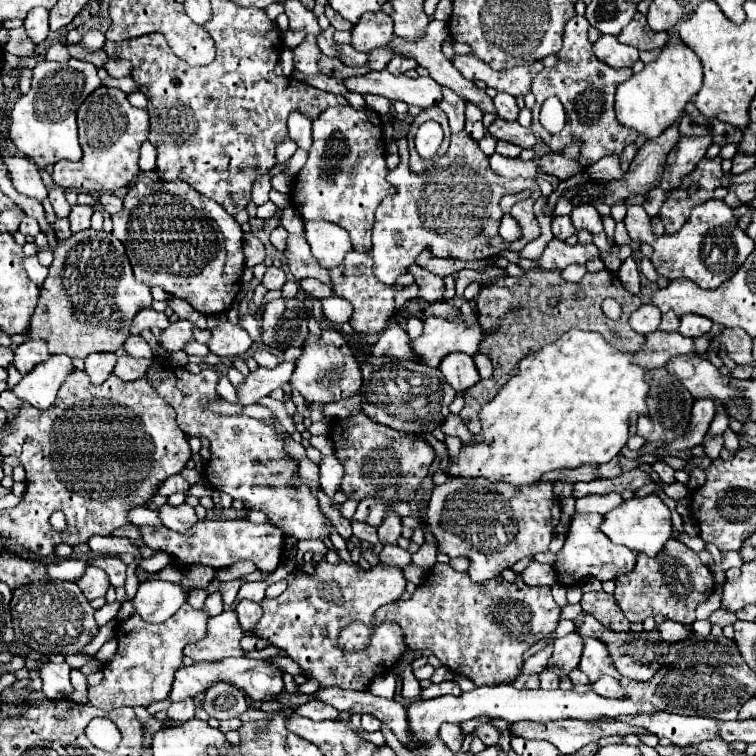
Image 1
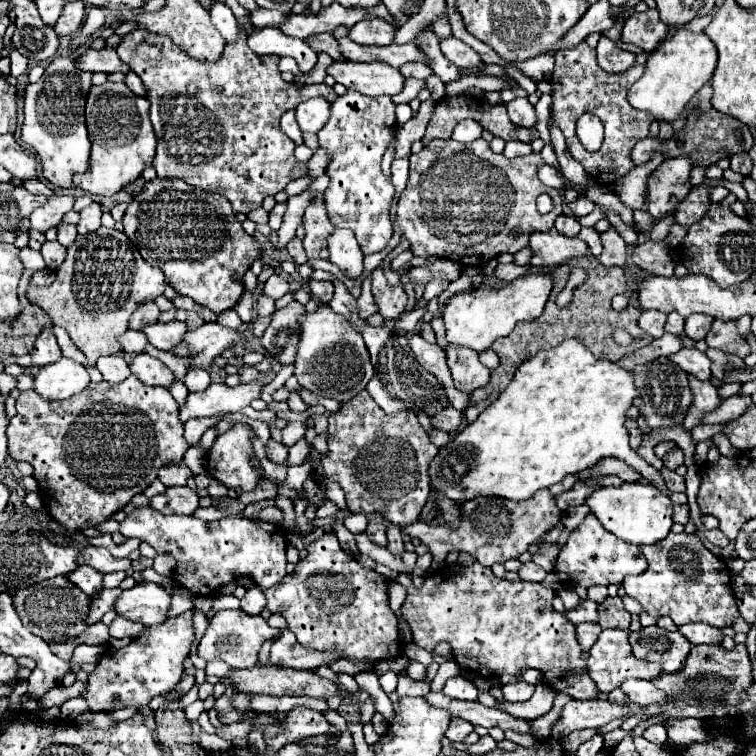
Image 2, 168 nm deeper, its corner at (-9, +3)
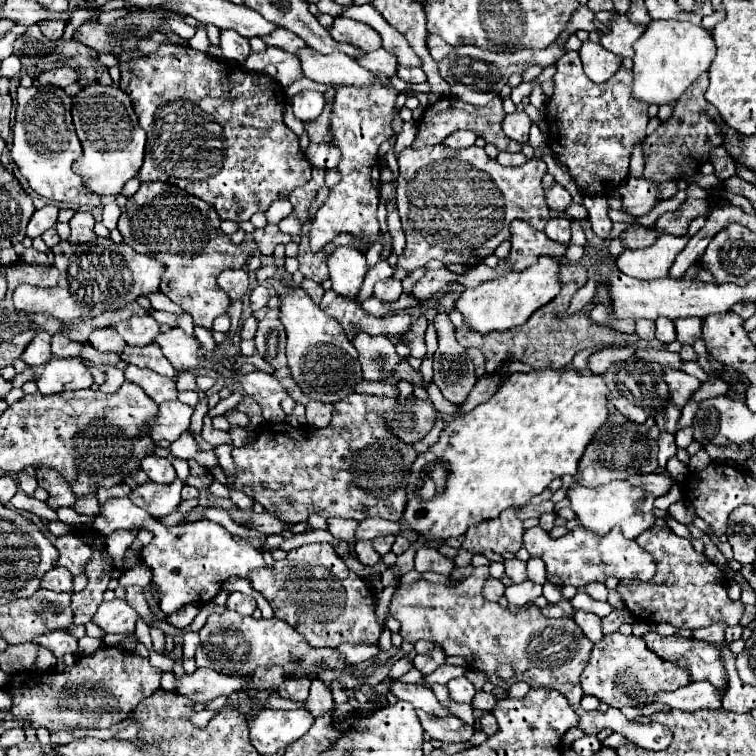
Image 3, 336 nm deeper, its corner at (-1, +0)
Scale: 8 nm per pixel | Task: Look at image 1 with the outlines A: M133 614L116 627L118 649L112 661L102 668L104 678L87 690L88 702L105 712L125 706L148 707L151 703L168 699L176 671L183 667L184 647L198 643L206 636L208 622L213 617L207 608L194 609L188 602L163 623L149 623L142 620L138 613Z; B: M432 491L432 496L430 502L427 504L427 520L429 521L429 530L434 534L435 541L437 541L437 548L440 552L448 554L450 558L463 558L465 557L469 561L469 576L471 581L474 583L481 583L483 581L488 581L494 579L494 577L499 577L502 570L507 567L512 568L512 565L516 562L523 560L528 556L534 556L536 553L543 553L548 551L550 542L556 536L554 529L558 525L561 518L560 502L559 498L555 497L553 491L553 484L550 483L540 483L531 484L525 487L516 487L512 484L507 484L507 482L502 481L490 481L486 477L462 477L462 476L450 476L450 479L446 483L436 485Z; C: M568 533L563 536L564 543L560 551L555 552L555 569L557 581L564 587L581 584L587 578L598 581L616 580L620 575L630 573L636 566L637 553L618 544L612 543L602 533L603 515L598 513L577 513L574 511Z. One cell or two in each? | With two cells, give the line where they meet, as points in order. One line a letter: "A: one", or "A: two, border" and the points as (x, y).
A: one
B: one
C: one

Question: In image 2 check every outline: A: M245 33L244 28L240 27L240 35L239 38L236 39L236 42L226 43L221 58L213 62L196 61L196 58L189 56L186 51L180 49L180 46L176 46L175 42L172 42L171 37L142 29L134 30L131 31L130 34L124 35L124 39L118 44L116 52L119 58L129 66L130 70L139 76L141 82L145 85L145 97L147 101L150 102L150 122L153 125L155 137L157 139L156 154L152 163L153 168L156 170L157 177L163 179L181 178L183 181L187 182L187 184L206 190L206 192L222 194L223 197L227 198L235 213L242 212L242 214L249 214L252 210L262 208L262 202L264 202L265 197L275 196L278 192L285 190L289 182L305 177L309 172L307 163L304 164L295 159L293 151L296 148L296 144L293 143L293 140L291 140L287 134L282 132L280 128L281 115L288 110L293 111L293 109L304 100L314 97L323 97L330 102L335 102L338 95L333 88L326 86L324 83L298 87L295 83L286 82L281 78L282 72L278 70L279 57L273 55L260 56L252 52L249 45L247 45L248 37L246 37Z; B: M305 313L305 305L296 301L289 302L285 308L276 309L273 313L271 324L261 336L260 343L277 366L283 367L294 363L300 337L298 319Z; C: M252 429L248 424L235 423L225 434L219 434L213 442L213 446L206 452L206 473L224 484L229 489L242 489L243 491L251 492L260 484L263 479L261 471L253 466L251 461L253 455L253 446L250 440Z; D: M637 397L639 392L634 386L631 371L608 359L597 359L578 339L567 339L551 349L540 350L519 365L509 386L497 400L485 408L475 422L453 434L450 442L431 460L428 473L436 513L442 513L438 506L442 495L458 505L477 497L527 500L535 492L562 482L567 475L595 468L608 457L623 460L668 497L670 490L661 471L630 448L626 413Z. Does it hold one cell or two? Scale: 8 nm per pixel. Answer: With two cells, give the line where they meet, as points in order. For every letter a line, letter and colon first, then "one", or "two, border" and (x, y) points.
A: one
B: one
C: one
D: one

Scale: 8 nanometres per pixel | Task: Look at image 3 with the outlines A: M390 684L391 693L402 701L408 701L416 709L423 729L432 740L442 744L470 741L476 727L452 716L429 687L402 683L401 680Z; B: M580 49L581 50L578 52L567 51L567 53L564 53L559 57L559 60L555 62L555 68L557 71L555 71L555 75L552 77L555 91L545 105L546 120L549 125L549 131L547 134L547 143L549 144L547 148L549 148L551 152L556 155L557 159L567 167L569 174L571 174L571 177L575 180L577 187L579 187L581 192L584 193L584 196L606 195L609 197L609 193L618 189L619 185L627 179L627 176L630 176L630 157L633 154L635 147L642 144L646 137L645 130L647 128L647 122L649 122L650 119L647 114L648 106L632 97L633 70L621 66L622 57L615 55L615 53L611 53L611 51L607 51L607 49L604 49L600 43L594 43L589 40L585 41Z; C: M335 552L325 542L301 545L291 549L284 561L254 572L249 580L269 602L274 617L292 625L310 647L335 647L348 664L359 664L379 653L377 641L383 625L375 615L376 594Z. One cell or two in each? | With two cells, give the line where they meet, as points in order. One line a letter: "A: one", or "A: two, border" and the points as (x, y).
A: two, border (416, 710), (421, 709), (435, 716), (452, 716)
B: two, border (578, 51), (583, 71), (595, 82), (603, 82), (621, 67)
C: two, border (377, 645), (340, 642), (335, 647)

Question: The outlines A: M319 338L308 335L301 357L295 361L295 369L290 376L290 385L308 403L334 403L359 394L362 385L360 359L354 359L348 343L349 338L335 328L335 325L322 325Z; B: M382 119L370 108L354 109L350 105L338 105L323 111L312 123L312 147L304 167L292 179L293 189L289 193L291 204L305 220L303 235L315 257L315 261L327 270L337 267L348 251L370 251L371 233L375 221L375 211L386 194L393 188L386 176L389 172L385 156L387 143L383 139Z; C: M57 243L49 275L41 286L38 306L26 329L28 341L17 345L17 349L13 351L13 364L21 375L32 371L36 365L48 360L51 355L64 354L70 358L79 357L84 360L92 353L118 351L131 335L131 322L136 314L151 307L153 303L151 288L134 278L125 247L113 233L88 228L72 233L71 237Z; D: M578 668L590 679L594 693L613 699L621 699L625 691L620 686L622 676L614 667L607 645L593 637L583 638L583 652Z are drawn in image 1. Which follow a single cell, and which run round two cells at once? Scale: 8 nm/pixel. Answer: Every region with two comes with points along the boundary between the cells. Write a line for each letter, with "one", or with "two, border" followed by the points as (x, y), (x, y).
A: one
B: two, border (305, 221), (308, 219), (323, 219), (334, 222), (346, 231), (353, 247)
C: two, border (28, 339), (42, 339), (51, 354)
D: two, border (618, 680), (614, 676), (603, 675), (591, 682)

